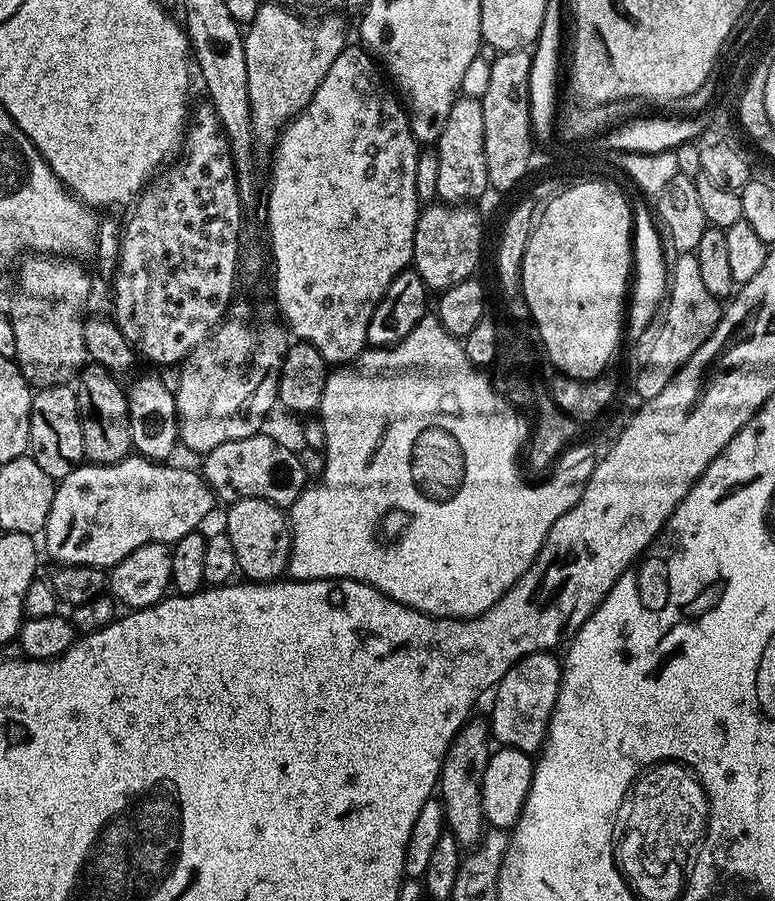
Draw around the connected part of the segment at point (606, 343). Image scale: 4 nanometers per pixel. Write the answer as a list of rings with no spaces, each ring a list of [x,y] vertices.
[[[586,185],[584,188],[571,188],[570,191],[568,191],[568,196],[560,196],[560,200],[557,204],[552,204],[551,210],[548,211],[548,213],[545,214],[544,217],[542,217],[540,220],[535,221],[535,225],[532,229],[532,232],[528,236],[528,244],[525,246],[523,251],[523,265],[522,265],[522,271],[526,274],[526,283],[528,284],[528,300],[530,302],[529,306],[531,308],[536,308],[536,317],[531,319],[531,323],[535,324],[536,328],[540,333],[542,334],[542,342],[546,346],[546,350],[548,351],[548,357],[552,360],[553,365],[563,375],[566,376],[572,376],[574,379],[578,380],[593,380],[596,377],[600,376],[601,373],[605,371],[609,366],[607,366],[608,363],[612,360],[612,355],[616,352],[616,347],[620,344],[620,328],[622,332],[622,325],[625,323],[626,320],[626,297],[629,295],[630,292],[630,277],[633,275],[633,255],[632,255],[632,241],[633,241],[633,215],[632,210],[630,207],[630,200],[627,195],[625,195],[624,192],[619,194],[618,196],[611,196],[611,193],[608,192],[610,188],[603,188],[601,185]]]

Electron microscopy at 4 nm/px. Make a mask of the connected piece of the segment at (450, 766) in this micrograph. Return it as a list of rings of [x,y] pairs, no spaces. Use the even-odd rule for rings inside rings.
[[[473,719],[465,723],[452,739],[438,781],[438,796],[444,805],[444,823],[450,835],[461,846],[475,846],[484,838],[486,821],[482,808],[482,774],[490,755],[490,728],[487,723]]]

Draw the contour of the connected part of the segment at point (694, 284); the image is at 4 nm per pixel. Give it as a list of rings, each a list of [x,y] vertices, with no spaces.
[[[682,252],[675,258],[677,260],[673,259],[670,264],[670,283],[667,286],[666,307],[662,312],[664,325],[651,333],[652,341],[636,356],[636,373],[632,376],[632,384],[641,401],[662,394],[677,370],[700,349],[706,338],[710,338],[722,315],[721,301],[710,294],[702,283],[702,273],[698,270],[695,255]]]

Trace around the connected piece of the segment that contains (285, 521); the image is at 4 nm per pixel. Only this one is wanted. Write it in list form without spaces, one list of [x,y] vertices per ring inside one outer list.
[[[242,497],[227,505],[228,525],[226,531],[230,543],[234,545],[234,555],[238,557],[238,569],[245,572],[252,582],[276,582],[288,571],[288,559],[292,557],[292,526],[285,509],[270,501],[256,497]]]

